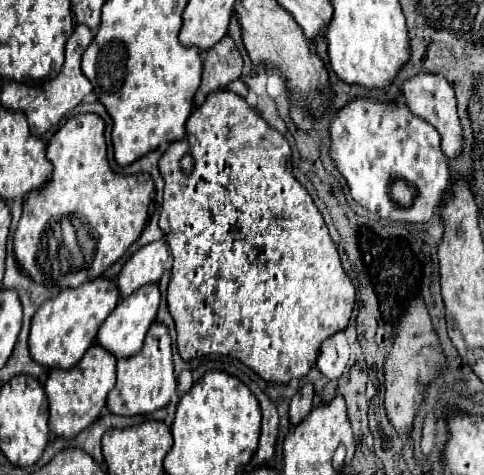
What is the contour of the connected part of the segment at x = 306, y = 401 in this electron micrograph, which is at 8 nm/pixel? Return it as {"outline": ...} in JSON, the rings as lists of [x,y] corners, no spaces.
{"outline":[[[306,383],[292,399],[290,403],[290,423],[298,425],[312,409],[312,397],[314,397],[314,387],[312,383]]]}

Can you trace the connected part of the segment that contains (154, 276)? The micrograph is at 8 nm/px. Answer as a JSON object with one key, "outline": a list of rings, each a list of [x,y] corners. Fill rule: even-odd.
{"outline":[[[154,241],[140,247],[122,267],[118,277],[118,289],[122,297],[132,295],[138,287],[148,283],[158,283],[166,271],[170,253],[164,241]]]}

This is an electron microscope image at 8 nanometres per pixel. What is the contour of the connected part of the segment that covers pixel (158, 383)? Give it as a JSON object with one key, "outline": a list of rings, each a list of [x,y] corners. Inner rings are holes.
{"outline":[[[154,323],[150,331],[146,333],[144,347],[138,355],[118,359],[118,369],[116,369],[118,381],[114,389],[108,393],[108,403],[106,407],[114,415],[148,415],[154,413],[162,407],[166,407],[176,391],[176,377],[174,377],[174,367],[172,367],[172,347],[170,347],[170,335],[166,325]]]}

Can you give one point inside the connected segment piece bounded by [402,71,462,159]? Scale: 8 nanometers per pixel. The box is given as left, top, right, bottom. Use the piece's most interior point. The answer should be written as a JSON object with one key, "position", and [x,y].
{"position":[429,95]}

